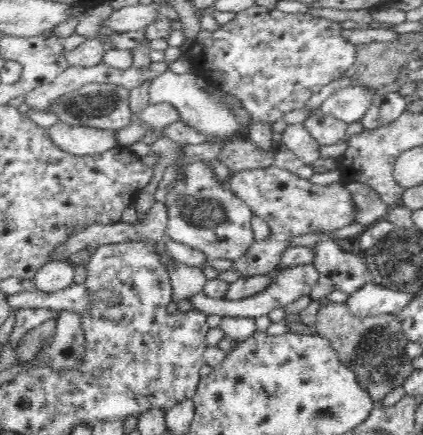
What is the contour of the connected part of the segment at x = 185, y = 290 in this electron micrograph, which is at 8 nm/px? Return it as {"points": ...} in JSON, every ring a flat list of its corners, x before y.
{"points":[[166,249,166,257,170,259,169,276,172,280,171,300,178,303,190,296,202,294,206,276,200,267,183,264,171,257,170,252]]}

